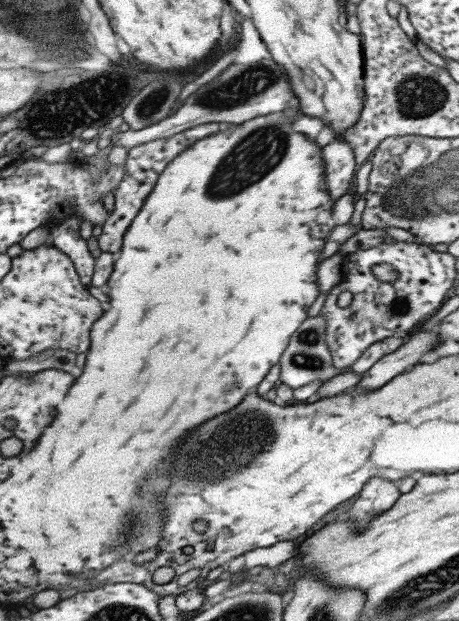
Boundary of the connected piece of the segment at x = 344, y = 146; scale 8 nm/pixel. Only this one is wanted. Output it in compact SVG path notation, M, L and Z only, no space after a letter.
M337 136L323 149L328 189L336 200L353 191L355 173L359 166L351 143L343 136Z

